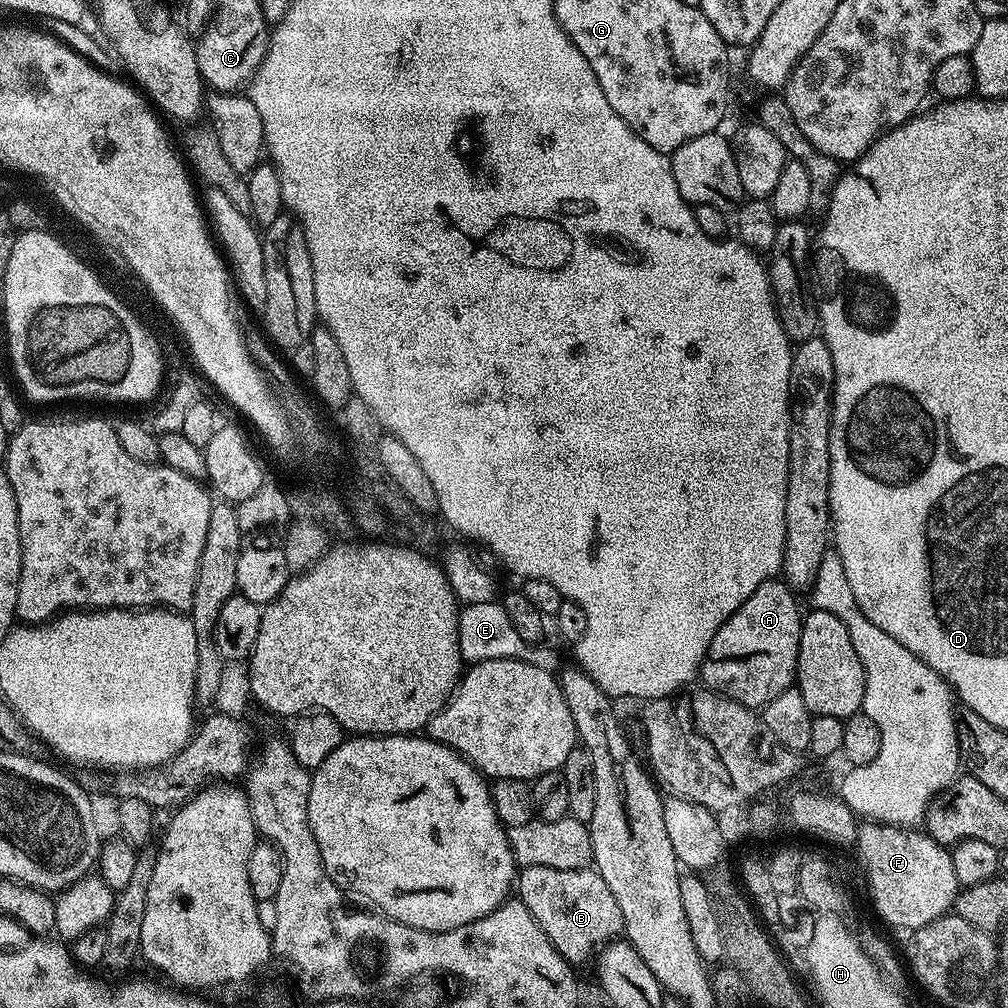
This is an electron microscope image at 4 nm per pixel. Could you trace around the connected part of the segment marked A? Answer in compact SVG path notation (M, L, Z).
M773 578L762 582L762 586L726 618L704 654L703 687L753 710L763 709L770 698L778 698L782 690L793 687L802 611L792 596L795 596L793 589L783 579Z

